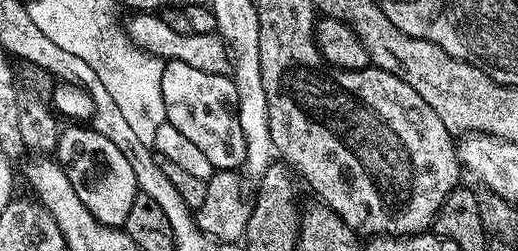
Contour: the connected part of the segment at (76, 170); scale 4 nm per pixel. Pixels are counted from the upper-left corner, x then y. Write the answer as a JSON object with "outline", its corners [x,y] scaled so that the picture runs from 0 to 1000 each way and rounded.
{"outline":[[[176,502],[122,506],[108,602],[108,641],[131,693],[131,725],[139,725],[139,757],[162,821],[195,892],[218,908],[236,908],[247,869],[247,837],[255,837],[255,805],[268,781],[263,701],[253,653],[245,641],[222,570],[189,534]]]}

